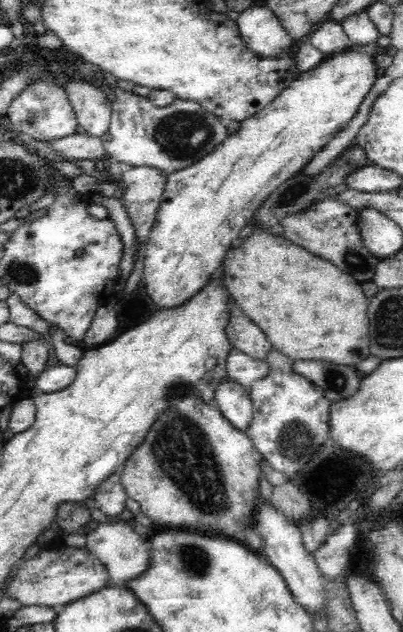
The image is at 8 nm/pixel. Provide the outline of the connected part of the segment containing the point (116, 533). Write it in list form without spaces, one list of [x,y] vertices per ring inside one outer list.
[[[112,520],[105,524],[99,523],[98,528],[85,534],[86,550],[93,552],[98,561],[106,566],[107,582],[109,586],[123,587],[131,578],[137,578],[146,570],[151,561],[151,542],[145,542],[133,526],[125,521]]]

